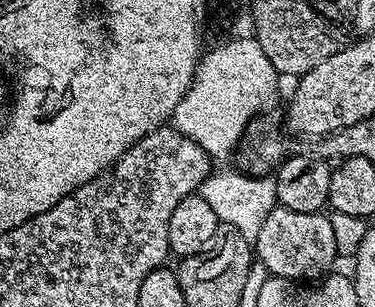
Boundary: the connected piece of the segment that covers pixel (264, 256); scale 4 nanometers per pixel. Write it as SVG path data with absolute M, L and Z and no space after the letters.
M283 207L272 208L267 214L267 222L259 232L255 242L255 256L269 271L270 277L278 276L284 280L302 282L301 280L320 281L334 271L333 263L337 260L337 232L331 221L321 212L299 214L299 210L287 210Z

